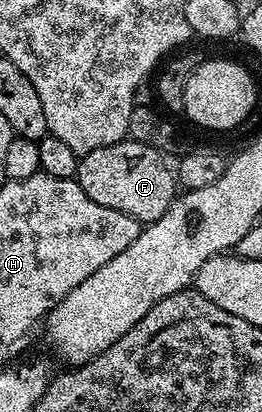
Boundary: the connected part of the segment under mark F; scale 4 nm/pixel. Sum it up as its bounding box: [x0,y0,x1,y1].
[77,137,176,224]

